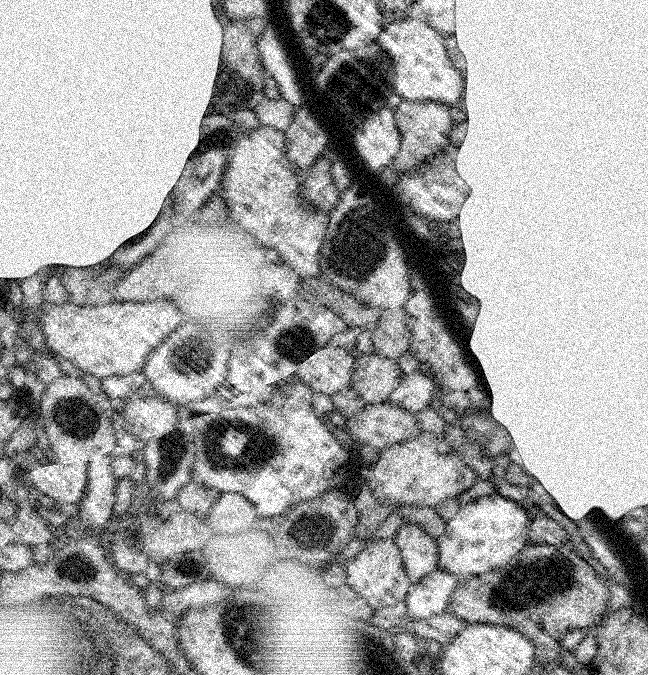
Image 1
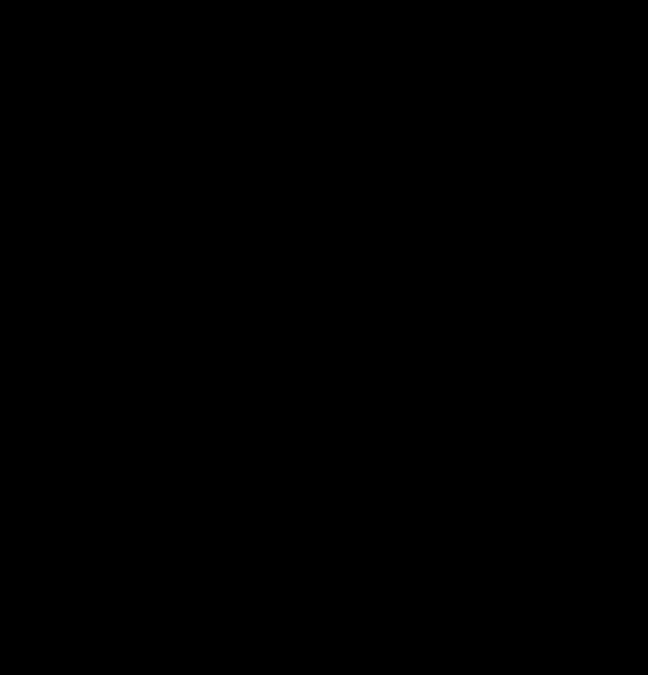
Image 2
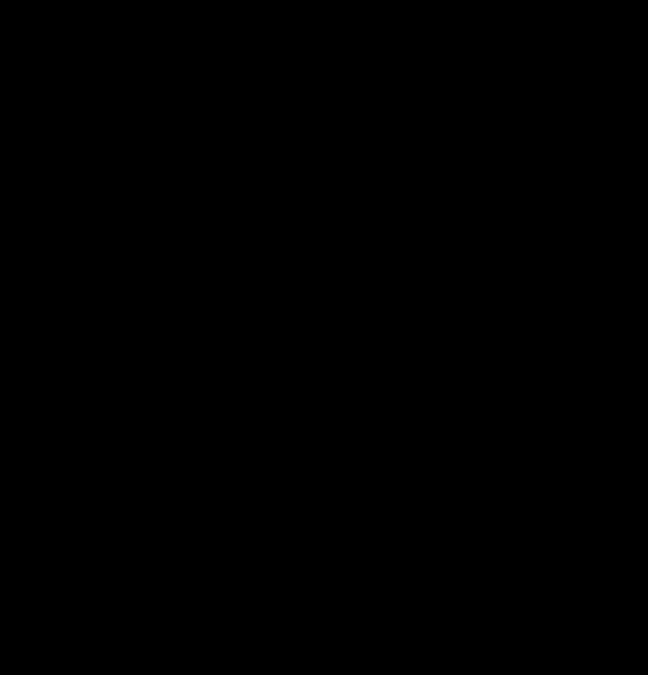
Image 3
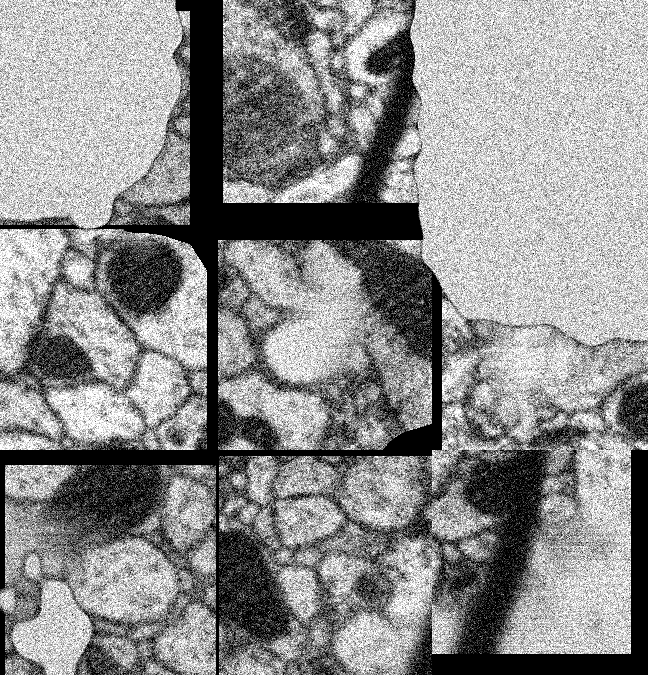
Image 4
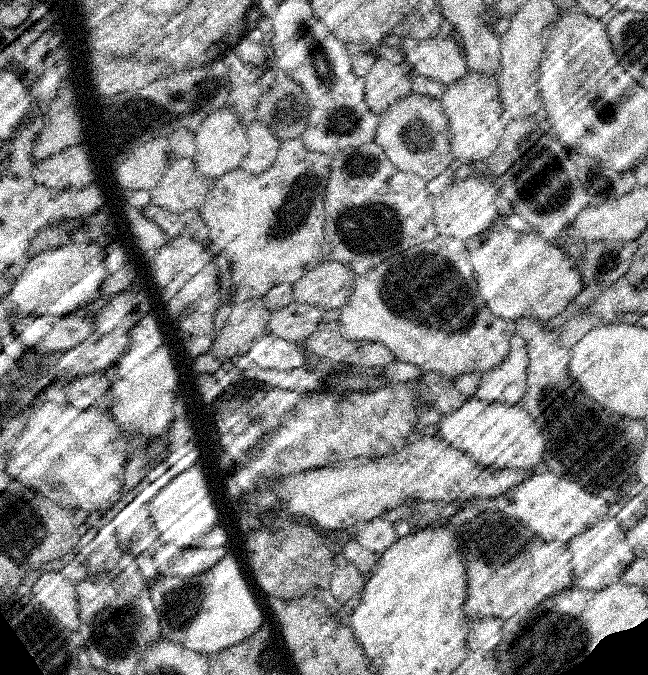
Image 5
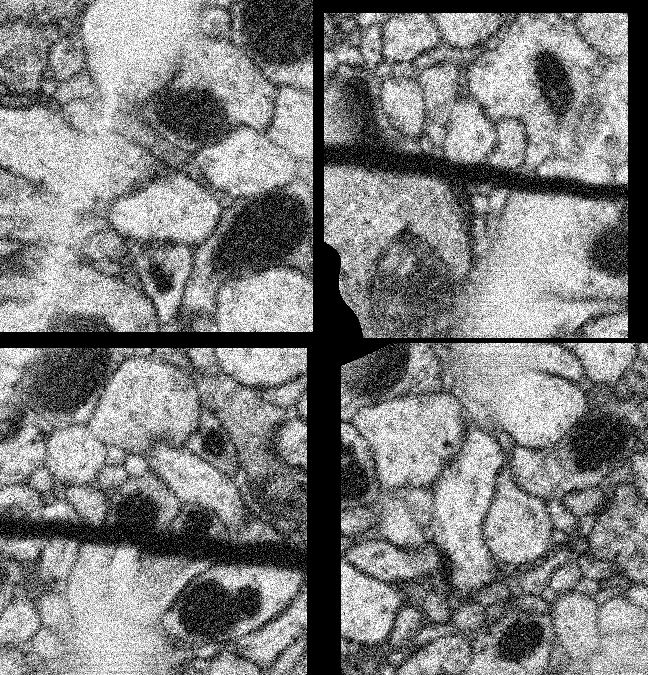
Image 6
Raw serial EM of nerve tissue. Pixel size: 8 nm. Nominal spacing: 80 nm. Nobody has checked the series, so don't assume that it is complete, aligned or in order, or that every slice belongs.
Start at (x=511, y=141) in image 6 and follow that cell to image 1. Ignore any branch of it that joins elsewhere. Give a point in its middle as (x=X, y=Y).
(x=230, y=513)

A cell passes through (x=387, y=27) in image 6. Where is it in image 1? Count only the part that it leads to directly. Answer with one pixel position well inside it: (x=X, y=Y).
(x=375, y=575)

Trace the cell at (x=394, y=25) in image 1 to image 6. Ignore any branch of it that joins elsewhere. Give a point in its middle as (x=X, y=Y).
(x=244, y=163)

